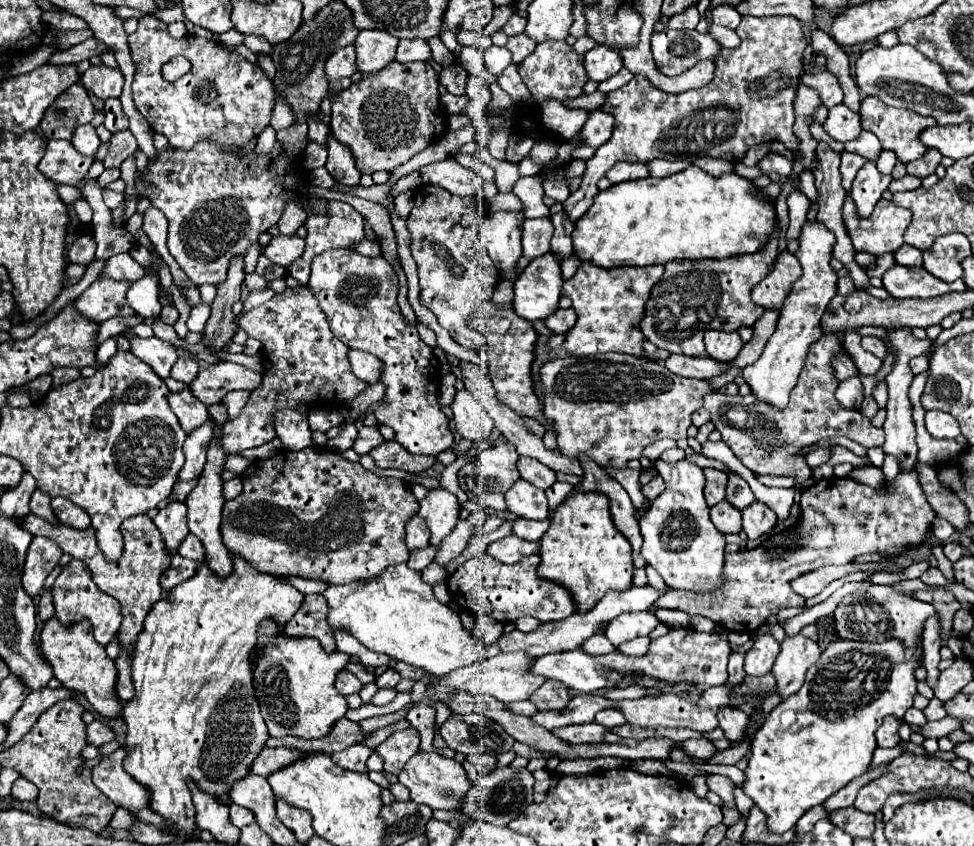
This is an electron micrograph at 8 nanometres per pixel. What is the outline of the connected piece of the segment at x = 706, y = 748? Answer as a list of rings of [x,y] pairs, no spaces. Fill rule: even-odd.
[[[701,737],[701,739],[687,739],[687,741],[683,741],[683,751],[687,755],[697,757],[699,761],[705,761],[705,759],[713,757],[719,749],[711,741],[707,741],[707,739]]]

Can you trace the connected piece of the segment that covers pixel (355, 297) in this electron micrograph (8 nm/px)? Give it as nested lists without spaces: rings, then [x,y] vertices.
[[[331,249],[329,253],[321,253],[313,259],[311,265],[311,279],[309,287],[313,289],[317,301],[321,303],[321,309],[327,315],[331,331],[341,339],[347,347],[373,353],[383,361],[383,383],[387,385],[385,393],[385,405],[379,407],[377,421],[389,425],[395,431],[395,441],[403,445],[413,455],[437,455],[453,445],[453,433],[449,431],[449,417],[441,411],[437,403],[439,385],[441,385],[441,373],[439,373],[439,361],[433,357],[431,347],[427,347],[417,329],[407,325],[399,305],[397,305],[397,273],[393,265],[385,257],[365,257],[357,253],[355,249]]]

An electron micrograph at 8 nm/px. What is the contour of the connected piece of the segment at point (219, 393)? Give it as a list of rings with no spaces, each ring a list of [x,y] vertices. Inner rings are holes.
[[[219,361],[199,371],[199,377],[195,379],[195,383],[189,385],[189,389],[193,389],[193,395],[209,407],[213,403],[219,403],[229,391],[245,389],[255,391],[259,383],[261,373],[251,371],[237,363]]]

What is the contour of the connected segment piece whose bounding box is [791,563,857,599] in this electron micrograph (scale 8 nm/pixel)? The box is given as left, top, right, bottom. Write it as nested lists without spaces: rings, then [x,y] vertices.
[[[853,563],[841,565],[841,567],[825,567],[825,569],[817,569],[813,573],[805,573],[801,577],[797,577],[791,583],[791,587],[803,599],[811,599],[811,597],[819,595],[831,581],[835,581],[839,577],[845,577],[845,575],[854,572],[857,572],[857,567]]]

